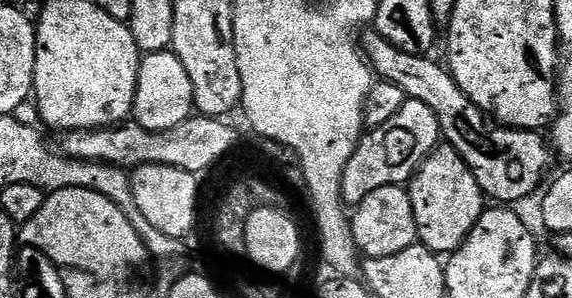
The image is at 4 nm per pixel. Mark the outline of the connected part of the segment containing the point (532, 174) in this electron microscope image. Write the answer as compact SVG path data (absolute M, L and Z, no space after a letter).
M368 33L362 38L362 53L372 67L373 75L379 81L402 88L405 99L413 98L426 104L426 108L438 116L443 141L460 153L462 160L474 172L474 180L478 180L482 192L493 203L516 204L512 202L520 202L536 189L541 189L540 181L547 176L548 165L554 159L543 133L514 130L511 126L497 124L466 96L466 92L462 92L462 88L458 88L447 65L440 63L439 66L432 56L410 56L410 52L394 48L394 44L381 34Z

